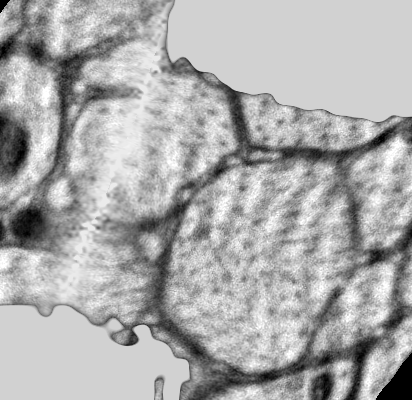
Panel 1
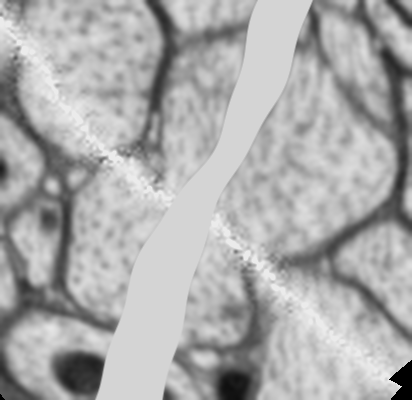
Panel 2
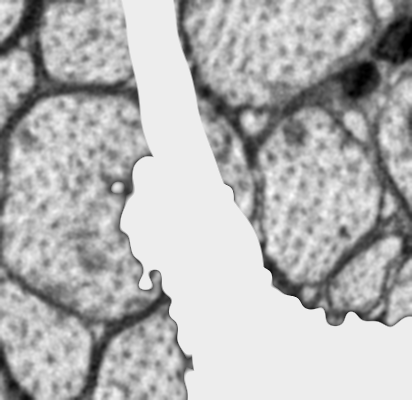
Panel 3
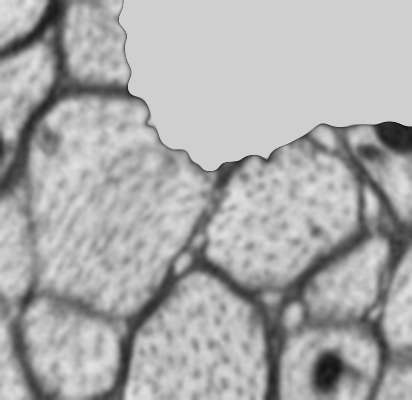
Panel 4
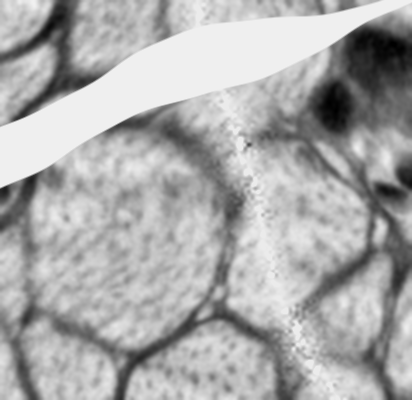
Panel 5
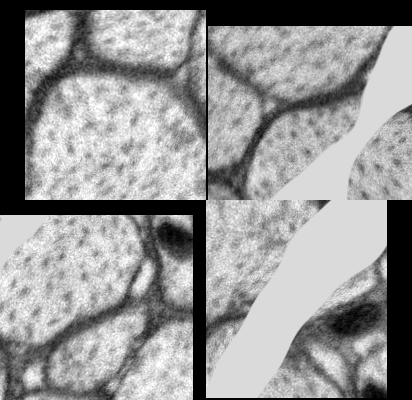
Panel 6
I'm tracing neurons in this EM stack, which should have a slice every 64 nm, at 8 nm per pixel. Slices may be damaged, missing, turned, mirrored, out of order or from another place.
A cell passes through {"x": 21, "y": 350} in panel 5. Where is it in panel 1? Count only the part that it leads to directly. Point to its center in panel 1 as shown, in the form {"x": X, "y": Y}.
{"x": 392, "y": 177}

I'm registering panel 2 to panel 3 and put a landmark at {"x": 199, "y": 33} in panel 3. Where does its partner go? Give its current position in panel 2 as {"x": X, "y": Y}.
{"x": 340, "y": 291}

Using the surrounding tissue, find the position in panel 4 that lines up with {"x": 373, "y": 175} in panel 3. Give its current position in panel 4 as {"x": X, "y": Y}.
{"x": 348, "y": 171}

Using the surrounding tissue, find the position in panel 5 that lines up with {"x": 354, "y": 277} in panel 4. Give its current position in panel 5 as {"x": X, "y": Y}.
{"x": 359, "y": 298}

